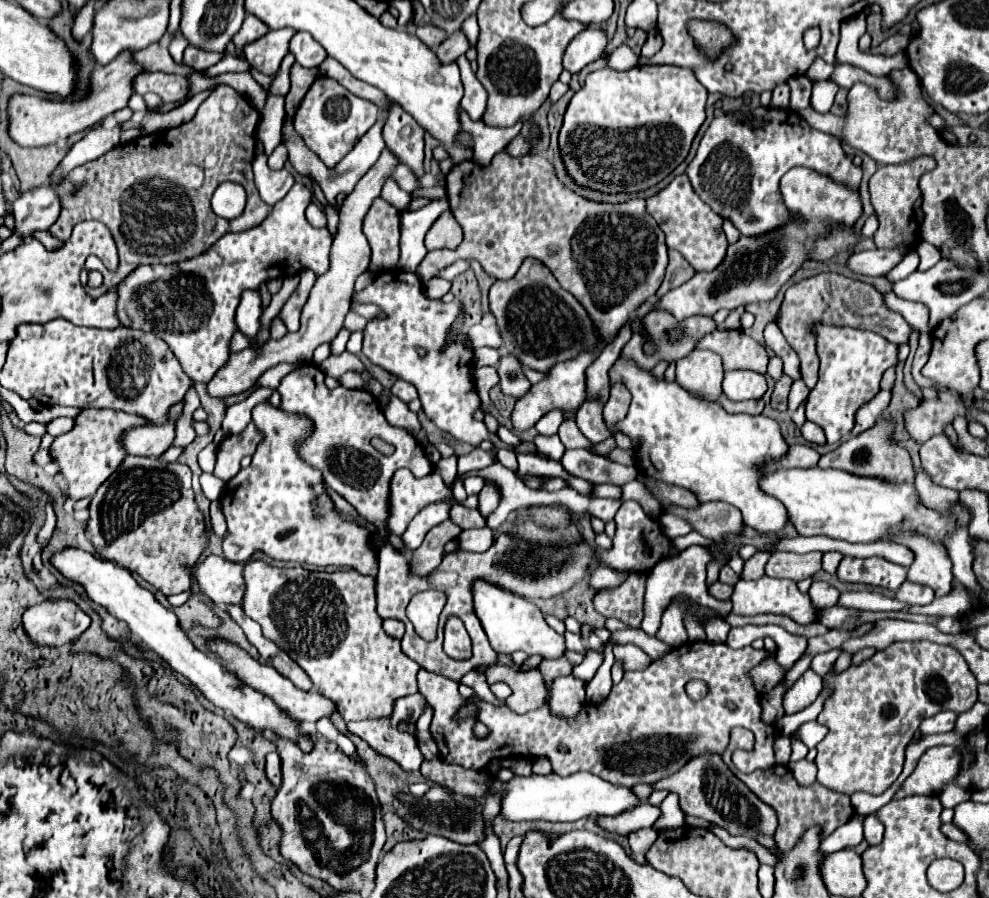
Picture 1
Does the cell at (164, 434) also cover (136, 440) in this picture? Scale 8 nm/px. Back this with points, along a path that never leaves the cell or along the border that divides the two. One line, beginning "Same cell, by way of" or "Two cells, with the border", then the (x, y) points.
Same cell, by way of (150, 436)

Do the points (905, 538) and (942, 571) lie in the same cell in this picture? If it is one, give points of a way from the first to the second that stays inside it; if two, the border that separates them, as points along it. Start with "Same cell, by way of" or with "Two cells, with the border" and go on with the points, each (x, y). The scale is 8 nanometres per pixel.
Same cell, by way of (937, 561)

